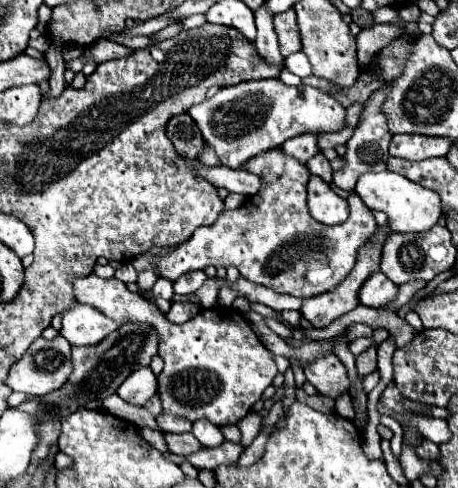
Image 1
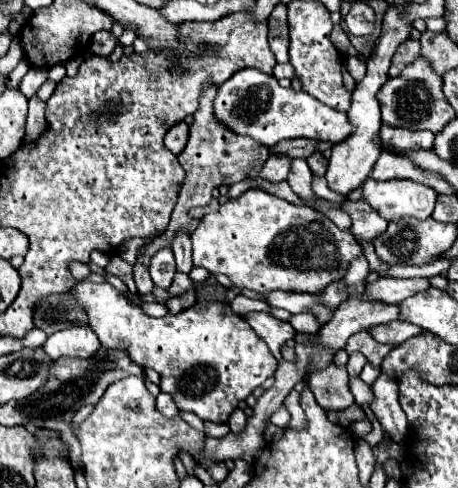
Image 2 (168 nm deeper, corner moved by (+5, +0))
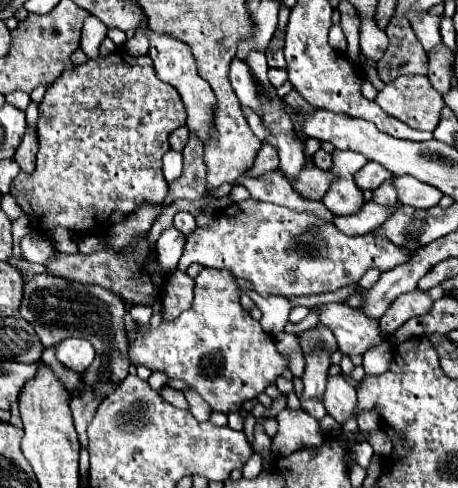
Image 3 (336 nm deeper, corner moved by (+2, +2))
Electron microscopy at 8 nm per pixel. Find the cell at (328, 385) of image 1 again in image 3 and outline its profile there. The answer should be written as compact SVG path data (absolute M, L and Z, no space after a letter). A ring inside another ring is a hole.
M332 376L324 392L324 406L338 424L344 424L356 410L356 390L342 376Z

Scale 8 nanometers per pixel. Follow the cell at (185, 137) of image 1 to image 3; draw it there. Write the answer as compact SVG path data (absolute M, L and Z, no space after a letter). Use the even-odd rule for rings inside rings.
M182 126L182 128L174 130L174 132L170 134L170 148L172 148L172 150L176 150L176 152L180 152L180 150L186 146L188 138L190 138L190 132L188 132L188 128L186 128L186 126Z

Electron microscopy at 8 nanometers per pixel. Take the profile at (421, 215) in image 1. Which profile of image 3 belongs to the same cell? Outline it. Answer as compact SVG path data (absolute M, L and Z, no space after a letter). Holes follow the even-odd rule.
M412 176L394 178L394 186L398 190L400 202L414 208L432 208L442 198L442 192L438 188L432 188L430 184L424 184Z

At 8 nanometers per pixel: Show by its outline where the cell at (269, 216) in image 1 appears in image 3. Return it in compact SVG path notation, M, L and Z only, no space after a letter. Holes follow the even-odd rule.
M250 198L238 204L232 204L230 208L220 212L216 216L216 222L208 230L196 228L188 236L178 268L186 272L186 268L192 262L198 262L206 268L232 270L234 276L250 280L254 284L254 290L260 296L310 296L310 294L334 292L338 288L356 284L370 268L388 272L394 266L408 262L410 258L412 258L412 252L404 252L404 248L396 248L392 242L376 237L372 232L364 236L346 236L338 232L334 224L324 222L308 212L298 214L290 208L282 208L276 204L266 204Z

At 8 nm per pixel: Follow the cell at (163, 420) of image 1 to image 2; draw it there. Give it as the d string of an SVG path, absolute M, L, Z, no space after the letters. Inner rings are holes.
M163 392L157 396L157 410L159 410L163 416L167 416L167 418L177 418L177 416L179 416L179 410L177 410L177 406L173 404L171 396L169 396L169 394L163 394Z

